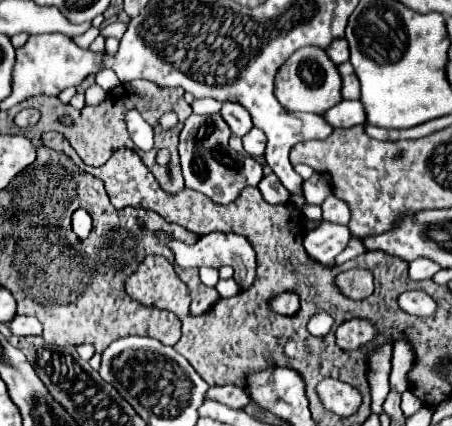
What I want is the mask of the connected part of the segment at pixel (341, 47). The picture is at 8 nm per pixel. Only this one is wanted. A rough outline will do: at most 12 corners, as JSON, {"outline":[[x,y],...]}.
{"outline":[[335,40],[327,56],[335,64],[349,60],[347,40]]}

